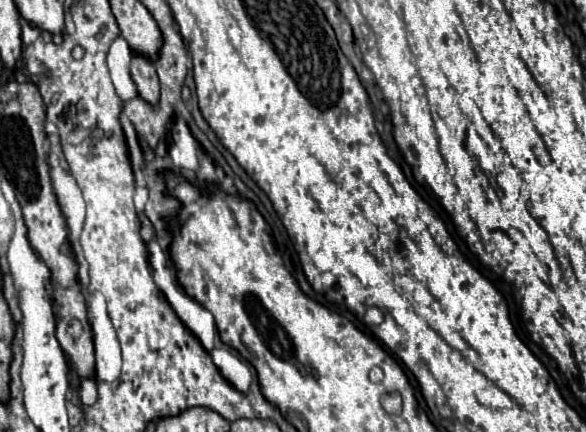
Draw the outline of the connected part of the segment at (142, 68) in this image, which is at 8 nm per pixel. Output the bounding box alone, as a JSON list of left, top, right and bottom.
[130,54,160,106]

